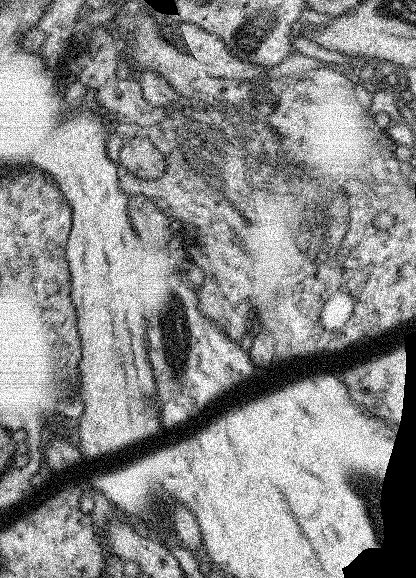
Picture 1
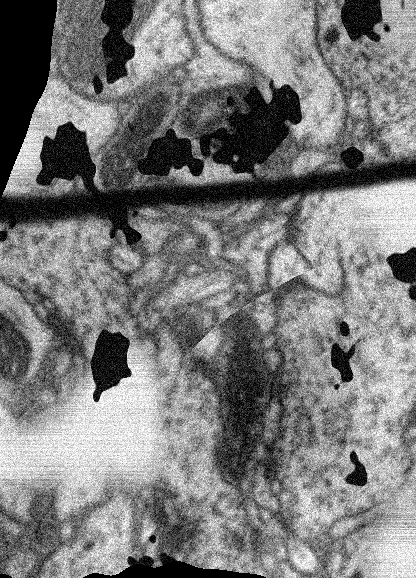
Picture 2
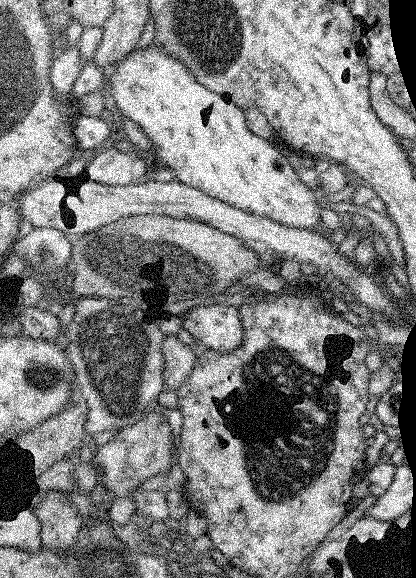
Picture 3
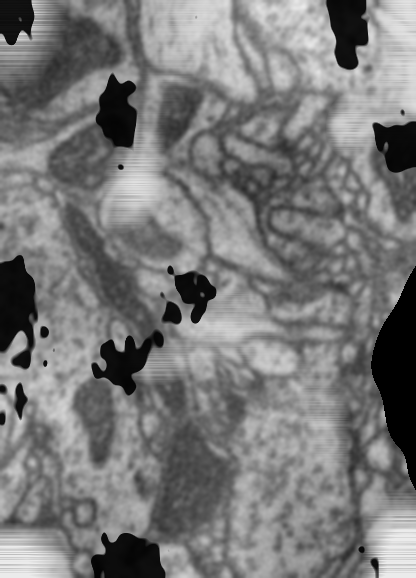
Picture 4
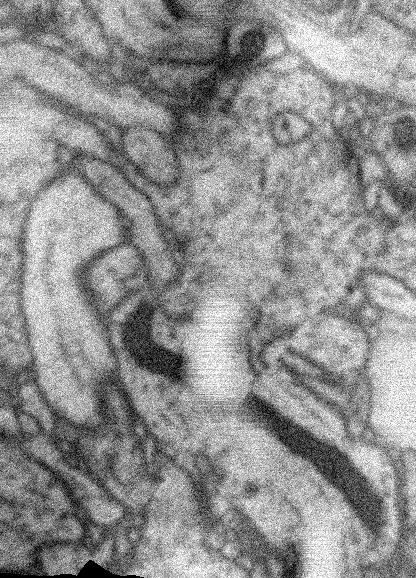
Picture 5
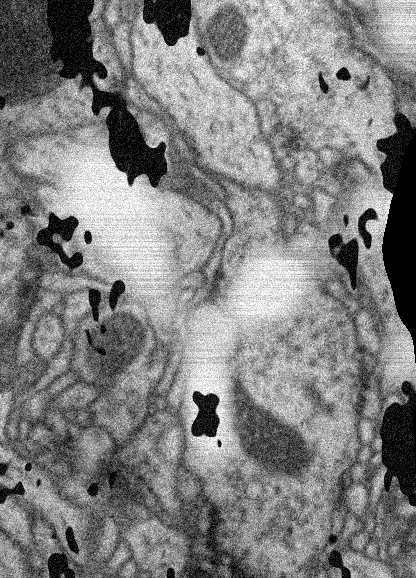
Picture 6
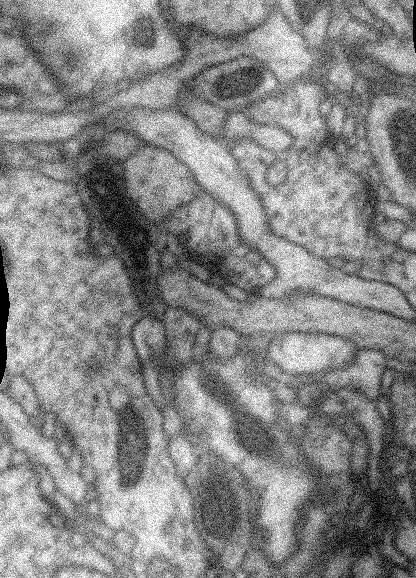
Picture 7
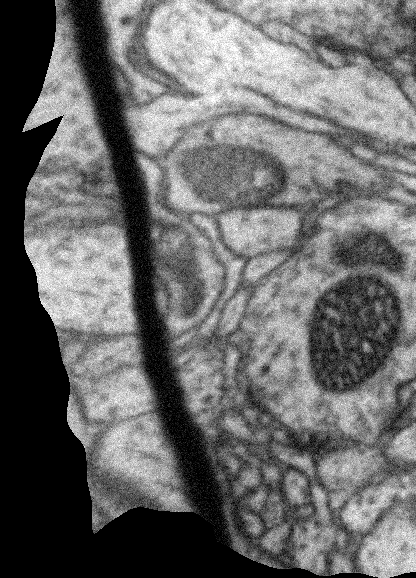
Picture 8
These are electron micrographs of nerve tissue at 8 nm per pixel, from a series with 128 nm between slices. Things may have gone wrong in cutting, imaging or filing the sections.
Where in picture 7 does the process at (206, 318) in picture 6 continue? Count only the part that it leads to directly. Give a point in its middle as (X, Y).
(299, 353)

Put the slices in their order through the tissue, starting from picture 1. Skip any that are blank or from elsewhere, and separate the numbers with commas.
1, 5, 7, 4, 2, 6, 3, 8

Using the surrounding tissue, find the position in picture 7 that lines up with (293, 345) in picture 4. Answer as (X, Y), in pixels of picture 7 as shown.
(310, 334)

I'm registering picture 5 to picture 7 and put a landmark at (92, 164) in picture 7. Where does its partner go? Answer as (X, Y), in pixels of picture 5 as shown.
(96, 145)

